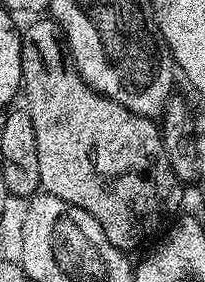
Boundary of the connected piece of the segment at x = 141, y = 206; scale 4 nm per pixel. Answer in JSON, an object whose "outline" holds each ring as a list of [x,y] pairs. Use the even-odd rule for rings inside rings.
{"outline":[[[37,17],[29,28],[24,28],[21,36],[21,86],[23,88],[23,99],[25,95],[24,110],[29,112],[31,125],[35,125],[35,146],[39,152],[39,181],[41,182],[40,190],[47,195],[63,197],[63,201],[71,201],[71,205],[79,205],[79,209],[87,209],[95,221],[107,233],[107,241],[115,245],[121,251],[133,253],[133,250],[164,221],[168,215],[176,216],[182,210],[181,198],[184,197],[186,188],[175,177],[175,169],[171,169],[171,161],[167,161],[165,146],[161,140],[161,128],[154,120],[143,117],[139,113],[131,113],[131,109],[123,109],[115,101],[111,101],[106,95],[100,95],[83,77],[77,72],[77,67],[73,64],[73,58],[69,55],[69,47],[65,43],[65,34],[61,32],[61,26],[56,23],[52,17]]]}

